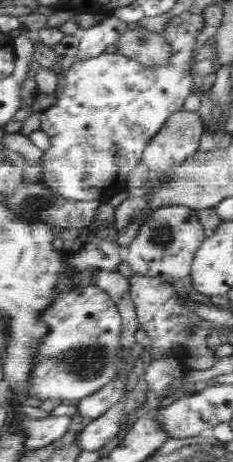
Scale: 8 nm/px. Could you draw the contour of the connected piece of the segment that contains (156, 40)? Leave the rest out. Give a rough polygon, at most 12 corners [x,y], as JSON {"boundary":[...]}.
{"boundary":[[147,27],[127,28],[112,44],[144,66],[165,65],[169,46]]}

